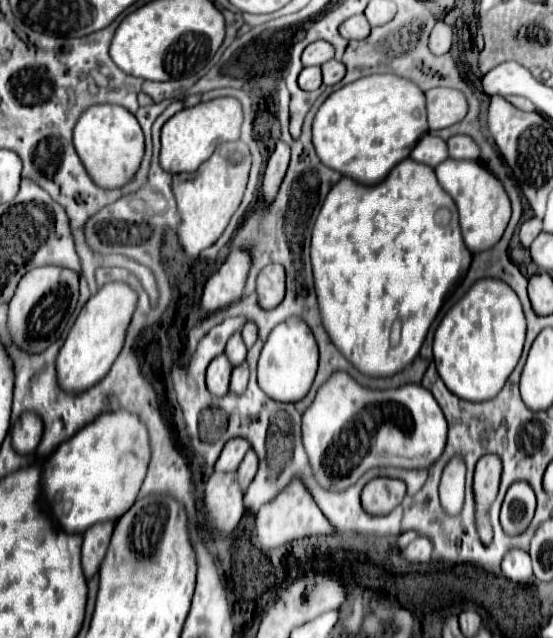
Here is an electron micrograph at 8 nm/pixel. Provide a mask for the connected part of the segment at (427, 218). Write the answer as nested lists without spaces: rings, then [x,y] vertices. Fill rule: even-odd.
[[[406,158],[376,186],[364,186],[350,178],[342,178],[332,186],[312,230],[310,258],[322,324],[332,344],[336,344],[344,358],[362,374],[394,376],[418,356],[426,332],[442,306],[444,294],[466,274],[472,254],[464,246],[456,206],[440,188],[434,170]],[[440,208],[452,212],[450,226],[440,226],[436,222],[436,212]]]

